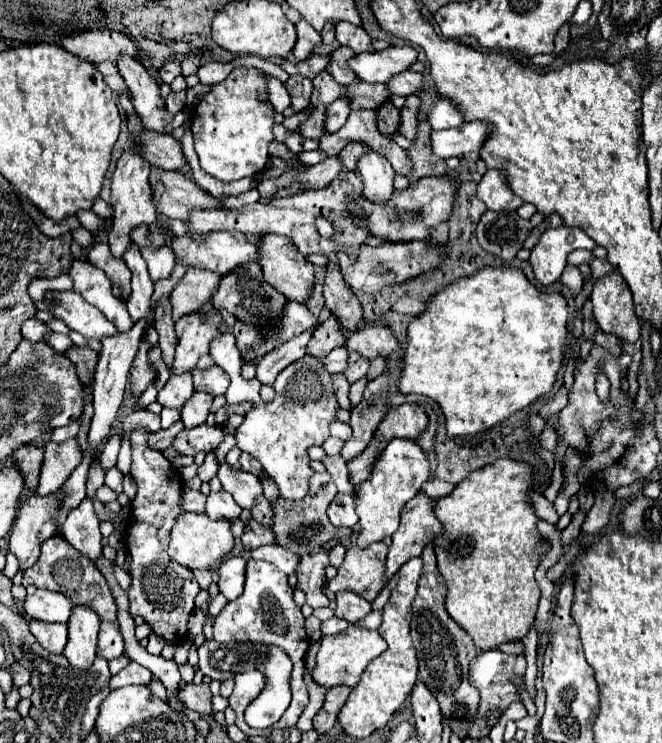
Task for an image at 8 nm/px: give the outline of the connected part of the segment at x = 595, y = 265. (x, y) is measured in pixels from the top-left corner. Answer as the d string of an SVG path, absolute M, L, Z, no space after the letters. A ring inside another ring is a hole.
M594 258L594 260L590 262L590 268L592 268L594 280L602 278L602 276L608 274L608 272L614 272L614 266L612 266L612 264L608 264L608 262L604 262L604 260L598 260L598 258Z

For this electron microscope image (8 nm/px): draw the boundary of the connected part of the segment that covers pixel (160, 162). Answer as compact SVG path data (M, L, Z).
M144 130L144 134L140 134L140 142L142 154L152 166L178 172L186 168L188 162L182 152L182 144L170 134L148 134L148 130Z

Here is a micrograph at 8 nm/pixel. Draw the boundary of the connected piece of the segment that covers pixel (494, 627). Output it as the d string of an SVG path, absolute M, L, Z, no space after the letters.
M504 460L484 466L484 470L472 472L462 480L452 494L436 502L436 518L444 522L446 532L436 542L438 570L448 582L446 610L448 614L474 638L480 650L498 648L502 642L522 640L534 622L534 614L540 602L540 588L534 580L534 572L540 566L540 558L546 556L534 552L536 546L546 538L538 532L538 516L530 504L530 490L534 484L534 468L525 462Z

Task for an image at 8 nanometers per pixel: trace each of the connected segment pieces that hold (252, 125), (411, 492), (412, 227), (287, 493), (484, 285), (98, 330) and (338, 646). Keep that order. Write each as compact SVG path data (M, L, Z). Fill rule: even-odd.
M234 68L228 78L214 84L212 90L200 98L192 116L194 148L204 172L220 182L240 180L244 176L258 176L270 160L268 146L274 140L274 108L268 100L268 82L258 68Z
M394 438L374 464L370 478L360 484L356 496L356 512L360 516L360 526L362 526L358 546L366 548L374 542L382 542L386 536L392 536L400 526L400 512L404 504L420 492L422 484L428 478L430 478L430 462L422 446L418 446L414 440Z
M428 176L410 184L404 192L394 192L388 202L368 202L364 196L358 198L350 212L358 218L366 216L370 222L370 232L374 236L384 236L390 242L408 242L408 240L426 240L430 236L430 228L446 222L454 210L454 200L458 196L458 180L444 176Z
M308 354L278 374L274 382L274 390L276 390L276 396L272 402L266 404L260 400L246 414L242 426L236 430L236 444L242 452L248 452L256 456L258 462L262 462L264 472L278 484L282 498L302 500L308 494L308 484L314 474L310 466L308 448L324 444L324 440L330 436L330 424L336 420L336 412L338 412L338 400L336 400L336 390L332 384L332 374L322 366L320 358Z
M484 268L480 272L476 272L472 278L462 278L460 282L452 282L448 284L448 288L440 290L436 296L432 296L430 306L426 312L422 312L418 318L414 318L408 326L408 348L406 348L406 356L404 356L404 372L398 384L398 390L402 394L424 394L432 400L436 400L446 416L446 432L448 436L470 436L470 434L478 434L484 430L494 428L496 424L504 422L506 418L510 418L512 414L528 408L532 402L536 402L538 398L542 398L544 394L548 394L554 388L556 382L556 374L566 358L566 352L570 348L570 340L568 340L568 304L566 298L560 292L542 292L538 290L520 268Z
M46 292L46 298L54 298L56 306L52 308L52 314L70 330L80 332L84 338L92 340L104 340L112 334L116 334L116 326L92 304L88 304L78 292Z
M348 626L348 628L350 630L344 630L342 634L322 636L320 640L320 650L316 656L316 670L312 674L320 686L338 686L338 684L356 686L366 666L386 650L386 642L378 630L368 630L360 626Z

